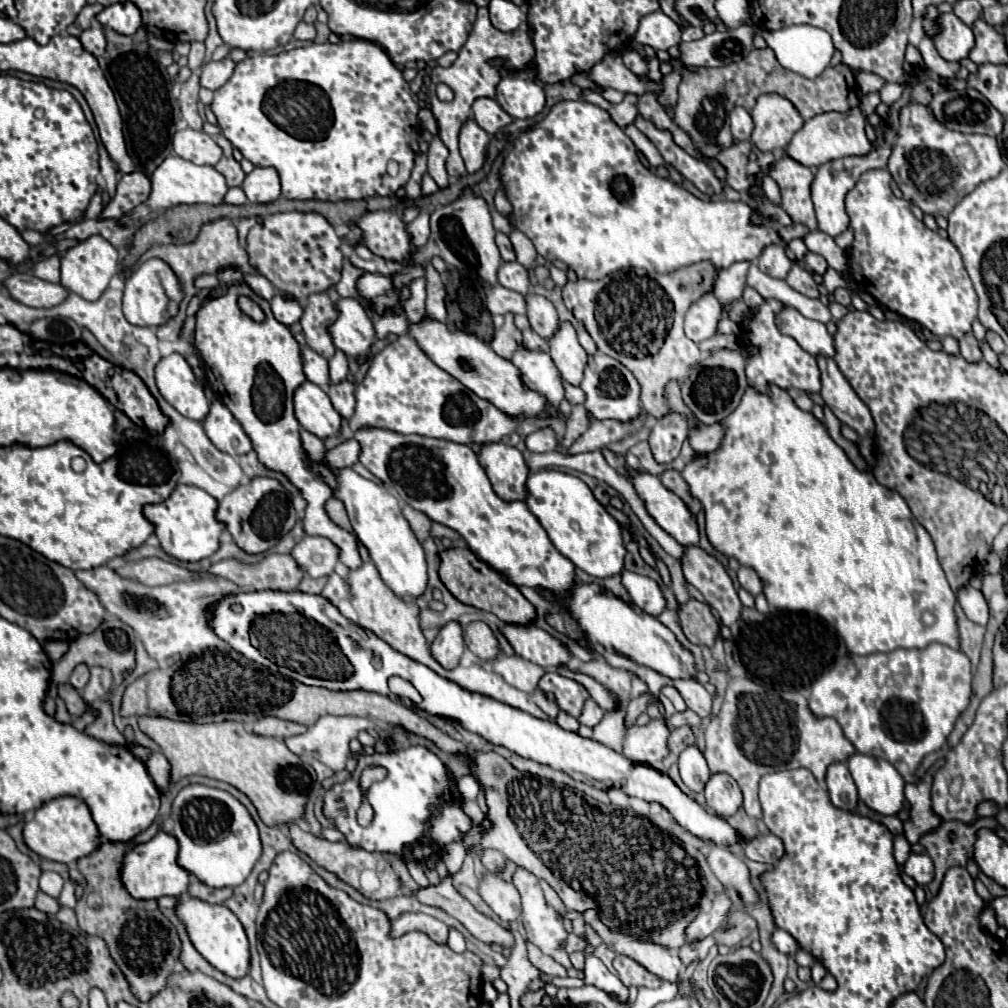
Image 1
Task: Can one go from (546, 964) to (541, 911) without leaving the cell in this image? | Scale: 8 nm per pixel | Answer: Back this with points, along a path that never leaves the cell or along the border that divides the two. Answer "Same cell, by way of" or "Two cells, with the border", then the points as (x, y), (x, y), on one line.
Two cells, with the border (527, 942), (539, 947), (546, 955), (555, 959), (560, 965), (563, 965), (569, 973)

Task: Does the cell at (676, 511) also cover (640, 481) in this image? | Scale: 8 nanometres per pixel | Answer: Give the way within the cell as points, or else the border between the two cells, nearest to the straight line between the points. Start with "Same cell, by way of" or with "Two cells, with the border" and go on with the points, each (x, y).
Same cell, by way of (657, 495)

